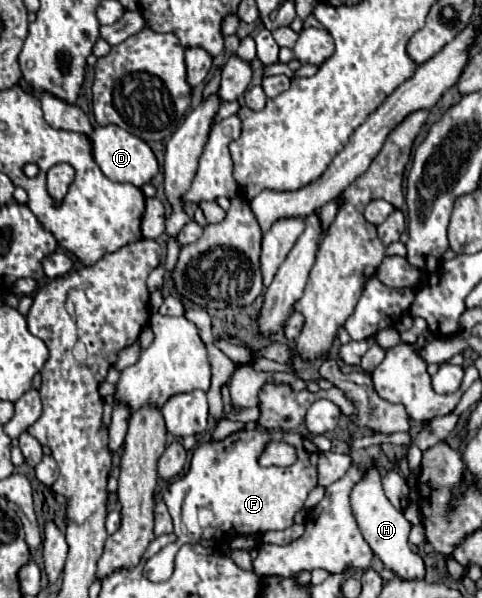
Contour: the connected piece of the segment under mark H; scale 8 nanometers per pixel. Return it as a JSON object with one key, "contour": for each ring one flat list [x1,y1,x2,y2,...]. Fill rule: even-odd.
{"contour":[[375,461,363,473,363,477,355,483,355,487,351,491,351,509,353,509,355,521,365,537,365,541,369,543,373,553,383,561,383,565,387,569,391,569,403,581,413,581,413,579,425,577,423,559,409,547,409,541,407,541,411,523,385,497,383,487,381,487,381,469,375,465]]}

